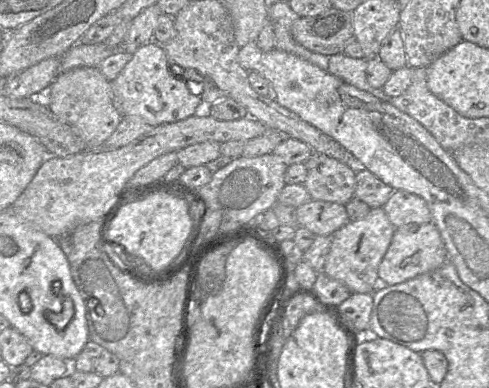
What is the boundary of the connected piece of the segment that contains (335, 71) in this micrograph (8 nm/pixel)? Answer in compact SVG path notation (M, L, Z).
M339 53L329 56L328 72L344 82L364 90L375 97L389 101L382 88L373 88L367 81L368 59L352 58Z

